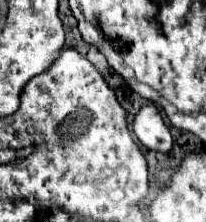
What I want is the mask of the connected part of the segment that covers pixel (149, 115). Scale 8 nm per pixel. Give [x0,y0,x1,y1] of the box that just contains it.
[133,105,173,153]

